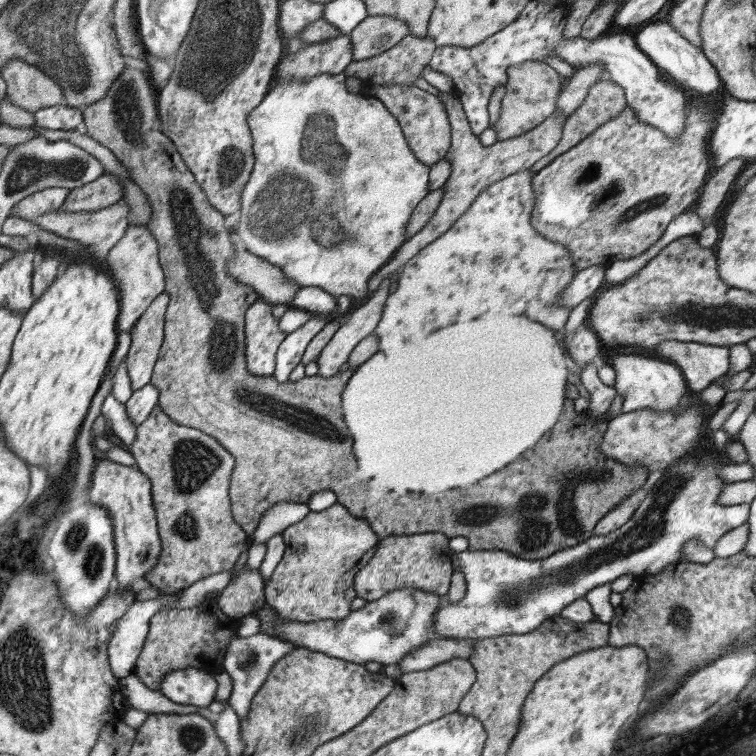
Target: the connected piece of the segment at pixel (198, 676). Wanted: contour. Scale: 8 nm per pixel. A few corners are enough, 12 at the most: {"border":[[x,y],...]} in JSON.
{"border":[[194,667],[170,671],[160,693],[179,705],[207,707],[213,675]]}

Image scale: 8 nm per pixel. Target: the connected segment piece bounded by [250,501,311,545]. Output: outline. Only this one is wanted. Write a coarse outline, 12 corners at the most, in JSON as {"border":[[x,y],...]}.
{"border":[[307,503],[269,506],[253,532],[252,545],[264,544],[309,512]]}

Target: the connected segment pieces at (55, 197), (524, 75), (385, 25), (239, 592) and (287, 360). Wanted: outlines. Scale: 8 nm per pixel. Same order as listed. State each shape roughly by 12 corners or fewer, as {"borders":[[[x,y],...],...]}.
{"borders":[[[49,186],[28,194],[8,216],[32,220],[58,209],[70,187]],[[545,62],[508,70],[498,141],[557,110],[562,78]],[[368,15],[349,35],[353,61],[379,57],[411,28]],[[240,560],[216,600],[228,617],[240,620],[263,608],[259,570]],[[312,315],[278,347],[274,377],[288,381],[308,343],[329,323]]]}

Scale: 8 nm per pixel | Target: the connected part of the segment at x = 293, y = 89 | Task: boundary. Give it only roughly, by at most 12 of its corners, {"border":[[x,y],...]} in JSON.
{"border":[[347,76],[247,117],[238,246],[358,302],[430,165]]}

